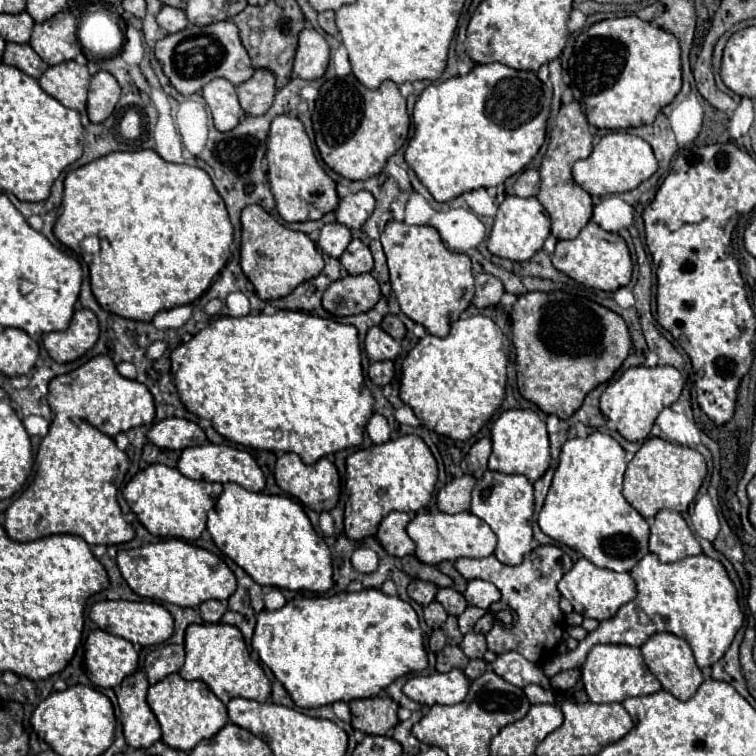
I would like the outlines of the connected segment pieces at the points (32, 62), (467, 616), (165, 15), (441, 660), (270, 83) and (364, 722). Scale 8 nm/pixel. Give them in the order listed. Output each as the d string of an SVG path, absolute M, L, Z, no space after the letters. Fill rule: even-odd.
M14 42L6 44L4 64L18 68L18 70L22 70L24 74L28 74L32 78L40 78L48 68L48 64L42 62L42 58L32 50L32 46L14 44Z
M468 606L460 616L458 616L458 626L460 626L460 632L462 634L468 634L468 632L472 632L472 628L474 628L474 624L482 618L486 614L486 610L482 610L482 608L476 608L476 606Z
M162 6L160 14L158 14L158 24L162 28L166 28L170 34L174 34L174 32L180 32L188 26L188 18L186 18L184 10L178 10L172 6Z
M444 646L442 652L436 654L436 670L438 672L448 672L448 670L464 670L468 664L468 658L458 646Z
M256 70L250 80L242 82L238 88L238 102L242 110L250 116L262 116L274 102L274 74L268 70Z
M374 696L366 700L352 700L352 728L364 734L386 734L398 724L398 704L388 696Z

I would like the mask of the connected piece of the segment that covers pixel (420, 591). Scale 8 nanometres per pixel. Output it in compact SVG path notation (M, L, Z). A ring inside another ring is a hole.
M412 580L412 582L408 584L408 596L410 596L414 602L422 604L422 606L430 604L430 602L436 598L436 592L438 592L438 586L432 584L432 582Z

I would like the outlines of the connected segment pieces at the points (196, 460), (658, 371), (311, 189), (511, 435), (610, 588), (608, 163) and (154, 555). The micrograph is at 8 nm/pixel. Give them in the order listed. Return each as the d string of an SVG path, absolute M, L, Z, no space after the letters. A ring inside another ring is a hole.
M210 442L196 446L196 448L186 448L182 452L176 468L180 470L180 474L184 474L186 478L192 478L192 480L220 482L220 484L234 482L234 484L244 486L246 490L252 490L252 492L262 492L264 484L266 484L262 470L258 468L256 460L248 452L236 450L232 446L216 446L216 444L210 444Z
M656 366L656 368L628 368L618 380L610 382L606 390L600 396L600 410L602 414L614 422L616 430L630 442L642 442L648 438L656 416L662 412L662 408L672 406L680 392L682 392L684 380L680 372L672 366Z
M282 114L272 120L270 134L268 134L266 160L268 160L268 182L276 198L278 214L282 216L284 222L318 220L326 212L338 206L338 194L334 188L336 184L318 164L312 152L310 138L306 136L304 126L298 118Z
M506 410L491 428L492 454L488 468L504 474L522 474L530 482L544 476L550 467L550 442L546 422L534 410Z
M580 558L574 564L574 568L562 576L562 580L558 582L558 590L574 606L574 612L578 612L586 618L594 618L598 622L612 618L622 604L636 598L634 580L628 572L618 574L618 572L612 572L606 568L598 568L592 562L588 562L586 558Z
M610 132L606 134L584 160L578 160L572 168L572 176L578 186L582 186L592 196L620 194L634 190L640 182L648 180L658 168L658 160L652 154L652 148L640 136L628 132Z
M176 538L146 544L140 548L118 550L116 562L122 572L122 578L138 596L152 598L158 602L170 602L182 608L194 608L206 600L222 602L228 600L236 590L236 578L222 558Z

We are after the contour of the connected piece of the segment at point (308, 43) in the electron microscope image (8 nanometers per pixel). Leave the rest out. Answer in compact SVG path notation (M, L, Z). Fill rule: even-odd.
M304 28L294 58L294 74L302 80L322 78L328 68L328 56L330 48L326 40L314 28Z

